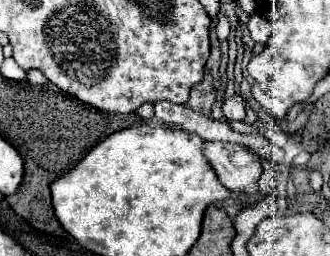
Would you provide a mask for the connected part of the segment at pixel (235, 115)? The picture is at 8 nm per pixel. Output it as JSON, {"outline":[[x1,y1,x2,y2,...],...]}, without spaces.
{"outline":[[232,95,228,99,224,99,222,105,222,113,226,121,242,121,246,111,244,111,244,99,240,95]]}

